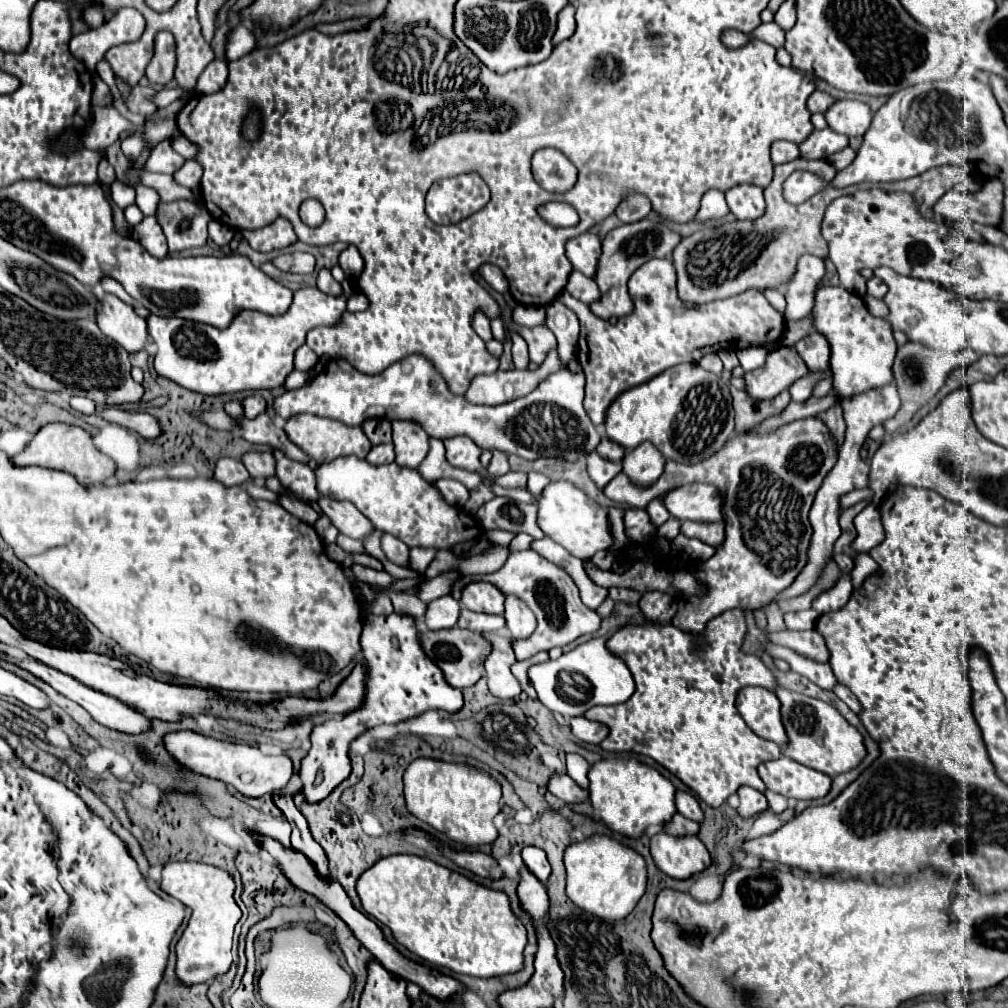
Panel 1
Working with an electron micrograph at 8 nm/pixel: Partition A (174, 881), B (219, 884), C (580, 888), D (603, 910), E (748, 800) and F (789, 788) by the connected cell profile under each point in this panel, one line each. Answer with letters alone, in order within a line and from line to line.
A B
C D
E
F

